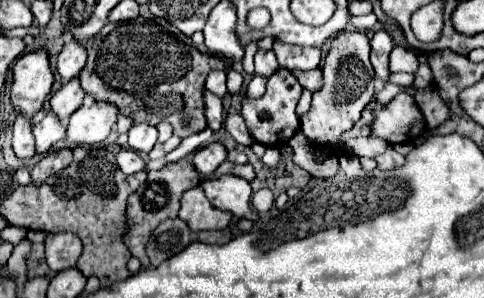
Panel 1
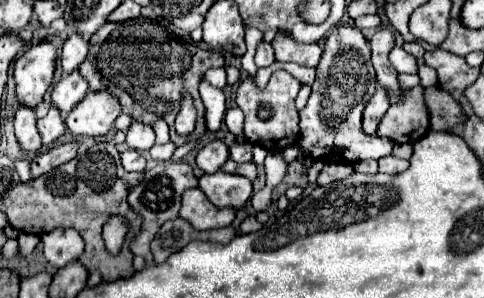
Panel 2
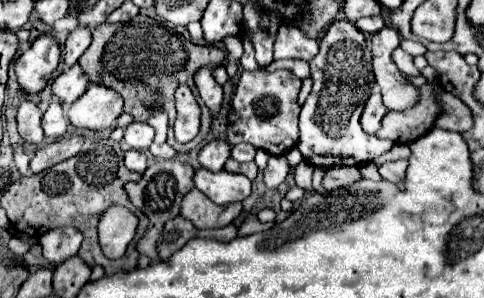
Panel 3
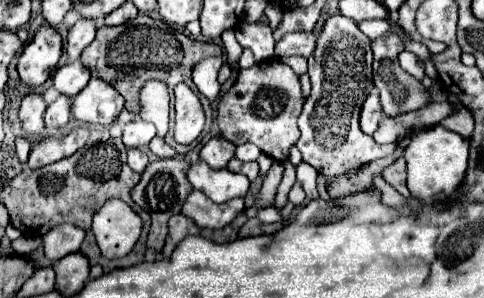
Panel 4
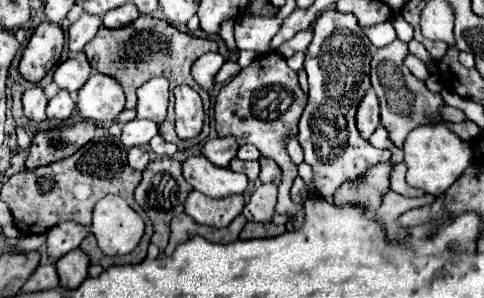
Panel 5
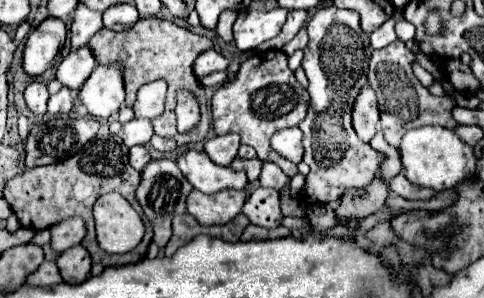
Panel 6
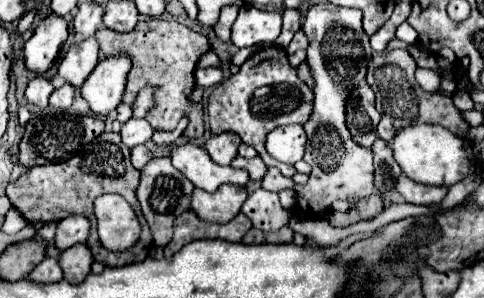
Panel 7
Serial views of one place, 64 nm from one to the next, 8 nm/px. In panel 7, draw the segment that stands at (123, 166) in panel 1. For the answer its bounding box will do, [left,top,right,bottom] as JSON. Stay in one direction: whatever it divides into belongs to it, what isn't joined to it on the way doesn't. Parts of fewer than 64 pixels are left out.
[132,146,152,168]

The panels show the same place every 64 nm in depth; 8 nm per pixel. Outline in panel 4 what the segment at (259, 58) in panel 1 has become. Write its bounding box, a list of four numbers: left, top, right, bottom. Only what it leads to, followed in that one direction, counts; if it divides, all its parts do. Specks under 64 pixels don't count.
[234,22,274,62]

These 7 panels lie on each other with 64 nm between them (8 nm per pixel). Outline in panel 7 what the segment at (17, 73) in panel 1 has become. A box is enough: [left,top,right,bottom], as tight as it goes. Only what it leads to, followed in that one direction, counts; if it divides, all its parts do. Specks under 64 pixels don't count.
[24,14,68,72]

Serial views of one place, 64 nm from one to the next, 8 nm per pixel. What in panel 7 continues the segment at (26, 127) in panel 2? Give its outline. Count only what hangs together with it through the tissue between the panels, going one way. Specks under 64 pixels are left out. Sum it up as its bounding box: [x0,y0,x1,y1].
[26,76,54,108]

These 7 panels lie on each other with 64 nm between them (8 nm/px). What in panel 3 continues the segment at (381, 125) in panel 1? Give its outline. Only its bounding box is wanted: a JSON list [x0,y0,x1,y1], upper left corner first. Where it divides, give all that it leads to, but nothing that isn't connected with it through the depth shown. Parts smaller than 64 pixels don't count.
[376,84,442,142]

